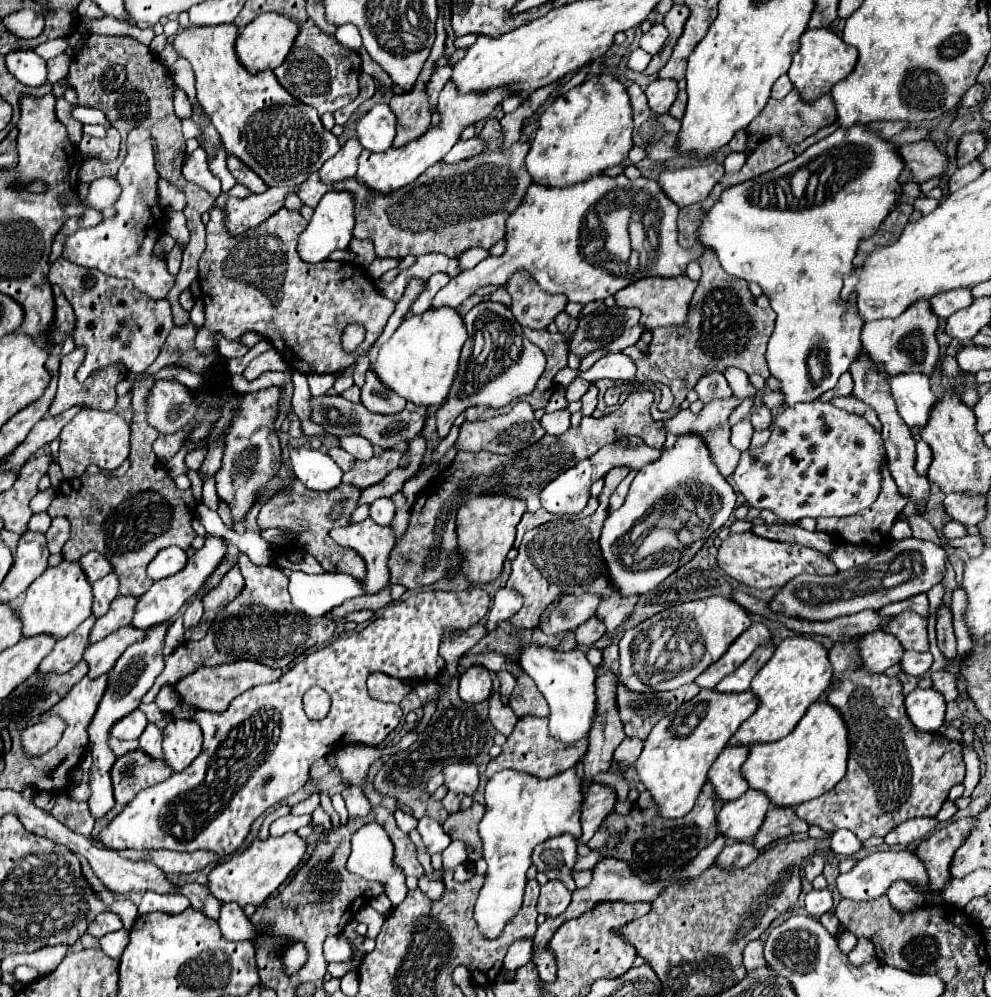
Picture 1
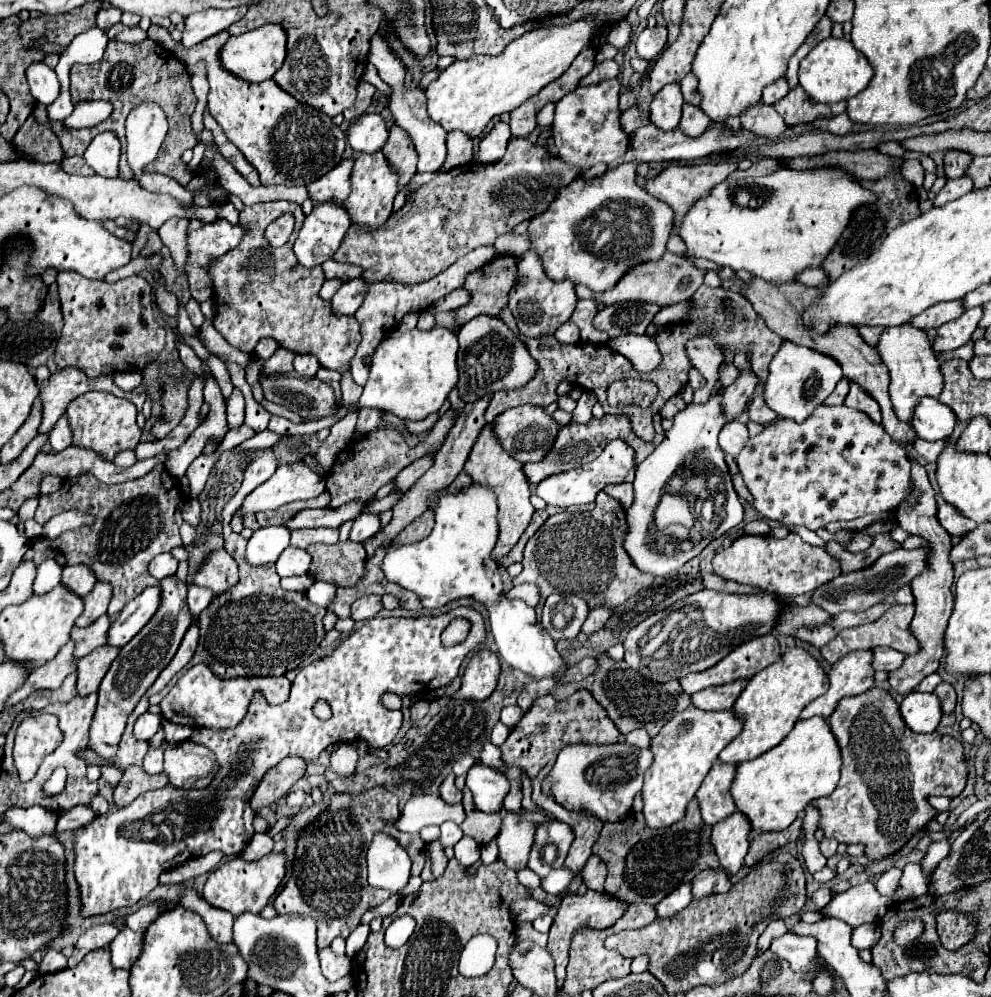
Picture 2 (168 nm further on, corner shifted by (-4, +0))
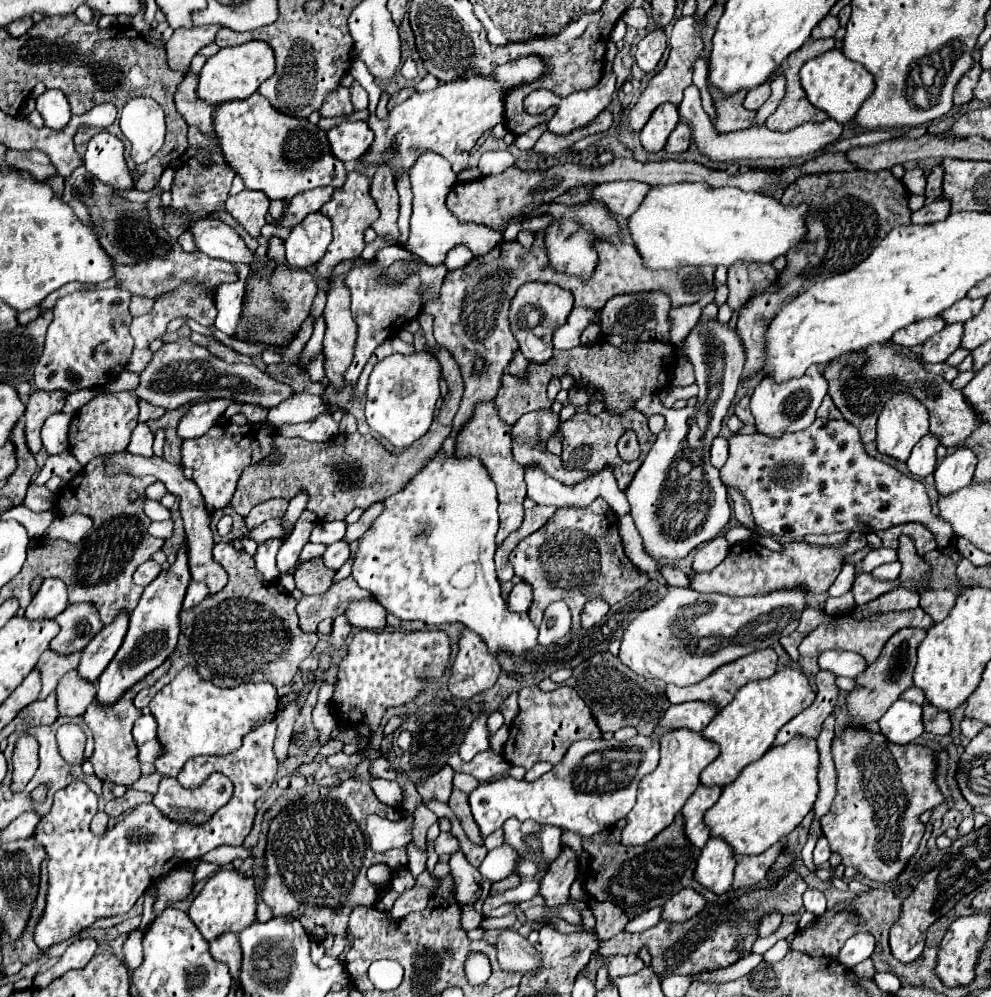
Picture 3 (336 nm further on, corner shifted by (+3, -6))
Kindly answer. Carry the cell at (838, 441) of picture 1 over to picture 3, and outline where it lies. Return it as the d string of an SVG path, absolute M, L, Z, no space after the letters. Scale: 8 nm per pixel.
M817 418L809 428L779 438L761 436L761 432L735 434L729 440L729 458L721 468L721 480L727 486L737 488L747 498L753 510L755 524L773 536L801 540L807 534L833 534L841 530L879 532L905 522L921 522L927 524L927 528L931 528L937 536L937 548L941 550L941 554L947 556L953 552L953 548L957 550L957 534L953 532L949 522L931 514L931 504L925 494L923 482L901 474L895 466L875 456L869 456L861 442L859 430L847 420Z

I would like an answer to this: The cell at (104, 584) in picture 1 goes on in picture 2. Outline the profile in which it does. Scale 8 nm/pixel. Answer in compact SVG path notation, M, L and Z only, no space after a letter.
M96 582L94 590L84 598L84 612L78 616L76 626L80 626L80 628L90 626L100 616L104 616L110 596L112 596L112 588L106 582Z

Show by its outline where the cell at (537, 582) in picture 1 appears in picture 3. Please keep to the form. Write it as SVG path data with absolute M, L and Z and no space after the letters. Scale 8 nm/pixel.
M601 498L585 508L559 508L545 526L519 542L509 560L515 566L515 574L533 588L529 618L535 626L539 626L547 604L565 600L573 614L573 630L579 630L583 606L589 600L599 598L607 604L617 604L649 582L649 574L625 556L617 532L617 516Z

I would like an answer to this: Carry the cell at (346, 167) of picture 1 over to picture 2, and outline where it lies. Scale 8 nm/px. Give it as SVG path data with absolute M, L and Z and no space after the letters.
M342 160L336 170L330 170L324 178L308 184L308 194L310 200L316 204L320 202L330 202L330 200L344 200L348 198L350 182L348 174L352 172L352 160Z

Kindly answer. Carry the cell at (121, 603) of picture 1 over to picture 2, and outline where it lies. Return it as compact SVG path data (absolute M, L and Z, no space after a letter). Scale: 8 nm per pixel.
M102 616L84 630L80 630L80 628L70 630L70 640L74 642L74 658L76 660L90 654L98 646L104 646L104 634L108 634L108 622L110 622L110 618Z

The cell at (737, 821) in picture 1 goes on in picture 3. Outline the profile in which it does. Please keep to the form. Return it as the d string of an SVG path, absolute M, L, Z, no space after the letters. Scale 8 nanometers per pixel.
M717 836L709 838L697 860L695 880L699 880L705 888L713 890L715 894L725 894L731 890L735 864L737 860L733 856L733 848L729 848Z

